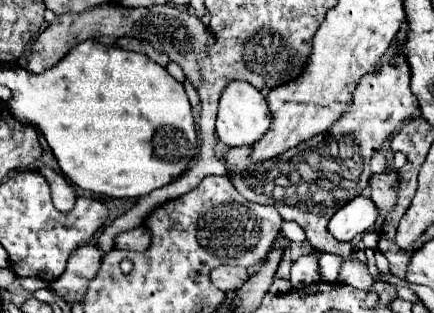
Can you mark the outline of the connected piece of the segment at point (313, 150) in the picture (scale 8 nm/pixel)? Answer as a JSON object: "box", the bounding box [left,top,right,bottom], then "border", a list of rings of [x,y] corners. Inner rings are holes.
{"box":[226,45,418,257],"border":[[[390,45],[380,63],[382,65],[376,73],[368,73],[360,79],[350,109],[336,121],[336,125],[304,143],[304,161],[296,155],[292,159],[282,155],[250,165],[250,147],[234,147],[226,153],[226,161],[232,169],[232,183],[240,195],[260,205],[274,205],[282,219],[296,221],[306,231],[308,243],[318,251],[348,257],[346,247],[326,231],[328,219],[352,197],[362,193],[368,185],[370,157],[418,109],[416,95],[410,87],[410,65],[400,45]],[[312,197],[316,201],[312,201]]]}

